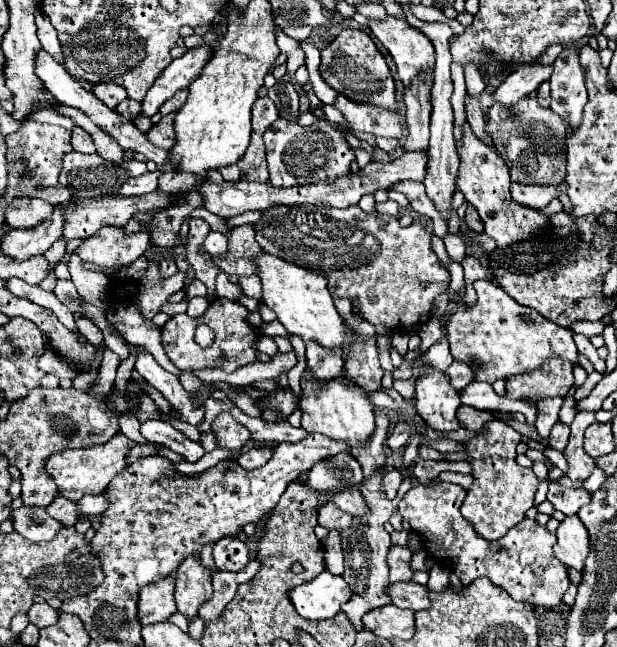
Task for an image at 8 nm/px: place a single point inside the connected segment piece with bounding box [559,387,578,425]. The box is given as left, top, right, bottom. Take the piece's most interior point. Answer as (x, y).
(568, 411)

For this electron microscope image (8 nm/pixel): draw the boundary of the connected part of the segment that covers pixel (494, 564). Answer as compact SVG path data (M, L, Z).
M437 482L433 486L415 486L399 502L399 512L409 520L413 532L421 538L425 550L441 564L449 566L463 584L475 578L487 576L495 586L501 586L515 600L527 600L533 606L555 608L563 592L569 588L571 580L567 576L567 566L563 566L553 556L555 534L535 520L525 518L513 530L509 530L499 540L481 538L473 524L465 520L459 512L465 498L465 490L457 484Z

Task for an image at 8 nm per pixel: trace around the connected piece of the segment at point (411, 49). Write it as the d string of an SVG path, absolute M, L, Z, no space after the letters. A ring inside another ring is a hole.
M385 16L385 20L369 20L369 28L393 56L405 86L409 86L411 78L419 74L423 66L435 66L435 48L431 40L403 18Z

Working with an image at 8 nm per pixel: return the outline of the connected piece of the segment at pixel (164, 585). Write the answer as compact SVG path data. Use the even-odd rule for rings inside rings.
M167 576L155 584L147 584L139 590L137 618L141 626L167 622L175 612L177 612L177 606L173 596L173 576Z

